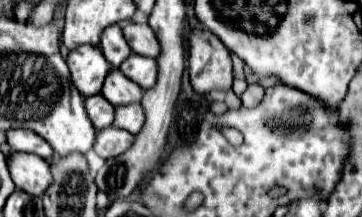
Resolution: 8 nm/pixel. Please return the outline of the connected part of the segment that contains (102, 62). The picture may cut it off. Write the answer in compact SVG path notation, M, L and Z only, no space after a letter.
M81 45L79 49L73 49L67 57L67 65L75 87L85 97L97 95L107 73L113 69L113 65L103 57L101 49L93 45Z

